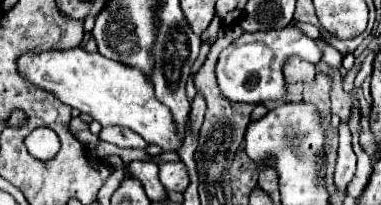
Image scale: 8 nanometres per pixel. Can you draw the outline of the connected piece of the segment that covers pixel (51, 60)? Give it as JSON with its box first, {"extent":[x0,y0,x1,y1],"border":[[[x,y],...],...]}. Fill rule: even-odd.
{"extent":[17,47,177,151],"border":[[[83,47],[41,53],[27,51],[17,59],[17,67],[23,79],[55,95],[61,103],[91,115],[103,127],[117,125],[133,129],[147,143],[159,145],[165,151],[177,147],[177,139],[173,139],[173,119],[169,115],[169,109],[157,101],[151,81],[145,79],[141,71],[105,59],[101,53],[89,53]]]}

